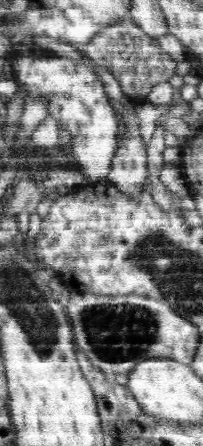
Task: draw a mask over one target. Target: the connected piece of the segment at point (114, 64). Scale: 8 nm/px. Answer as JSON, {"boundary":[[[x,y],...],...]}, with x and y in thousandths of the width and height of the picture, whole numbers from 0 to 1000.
{"boundary":[[[645,43],[537,56],[453,83],[448,94],[374,108],[414,128],[458,135],[478,146],[507,146],[547,159],[567,179],[596,191],[596,202],[665,233],[724,226],[734,209],[764,191],[833,184],[867,152],[857,137],[803,110],[778,87],[724,81]]]}

